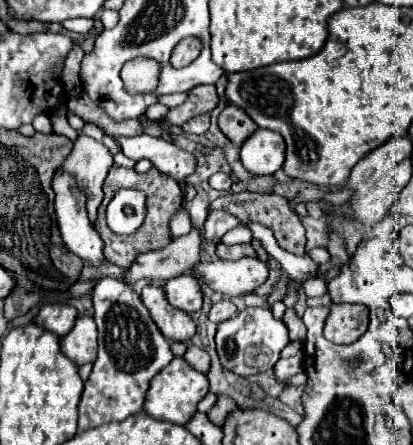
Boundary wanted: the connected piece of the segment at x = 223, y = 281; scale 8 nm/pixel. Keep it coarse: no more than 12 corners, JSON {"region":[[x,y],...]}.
{"region":[[258,257],[198,263],[206,283],[228,297],[268,277]]}

